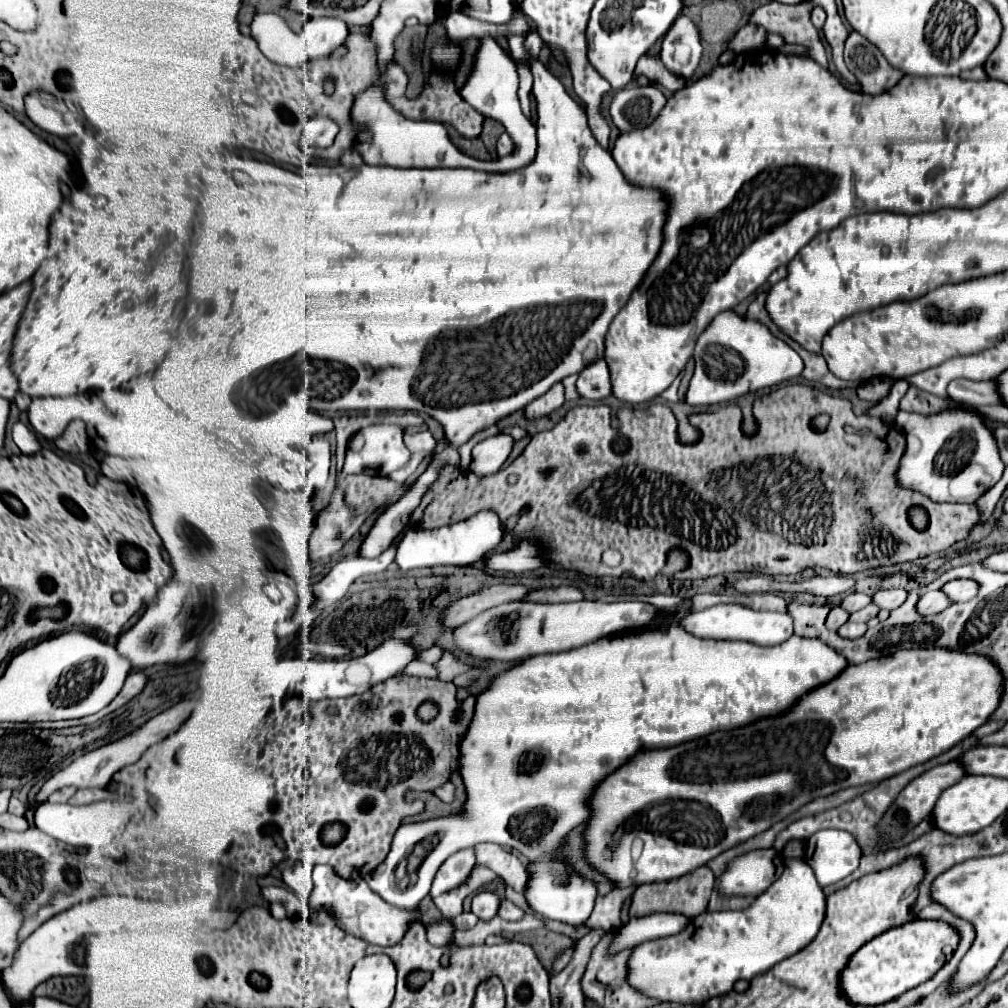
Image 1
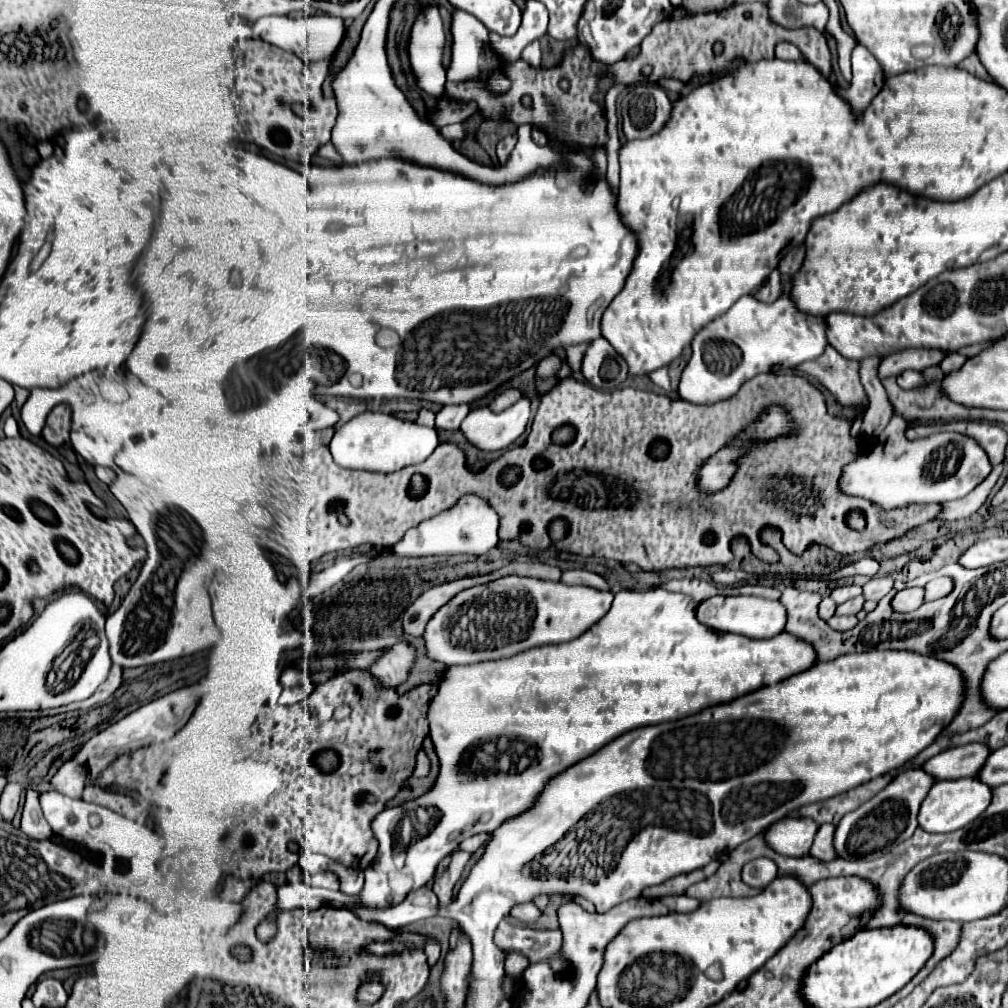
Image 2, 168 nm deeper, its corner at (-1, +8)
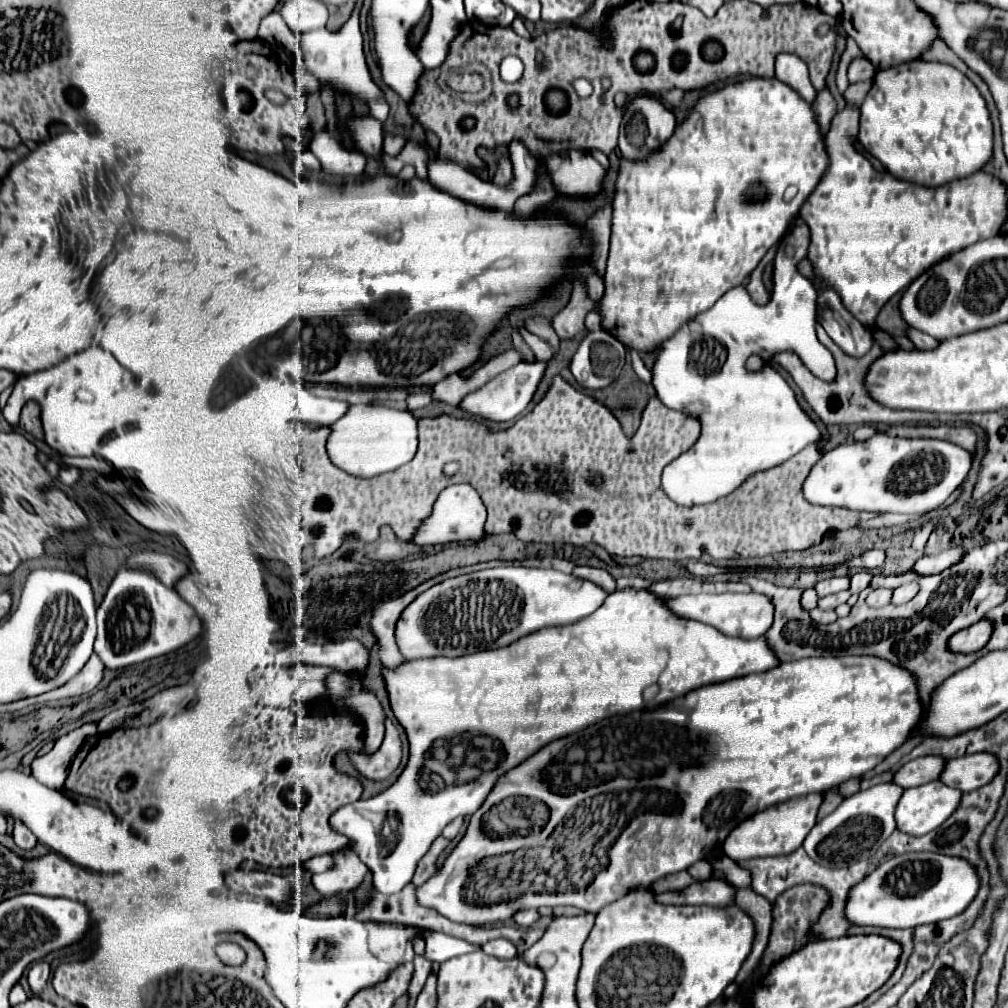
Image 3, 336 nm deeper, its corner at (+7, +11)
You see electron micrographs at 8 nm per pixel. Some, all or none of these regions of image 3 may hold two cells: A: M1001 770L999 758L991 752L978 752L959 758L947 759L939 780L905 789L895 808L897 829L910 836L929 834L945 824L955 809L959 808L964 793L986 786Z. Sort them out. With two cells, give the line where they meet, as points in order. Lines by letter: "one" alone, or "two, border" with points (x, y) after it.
A: two, border (939, 780), (952, 787), (957, 787), (963, 793)

